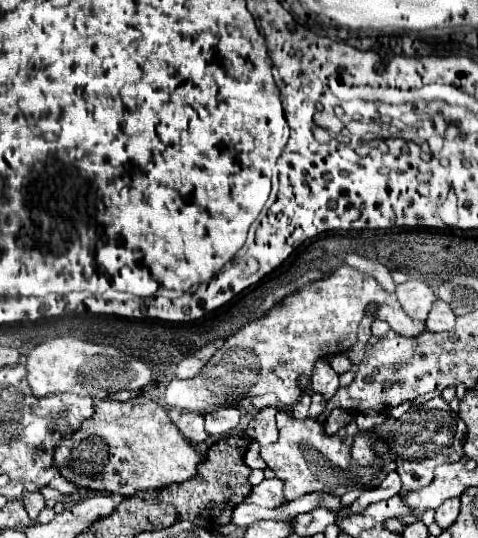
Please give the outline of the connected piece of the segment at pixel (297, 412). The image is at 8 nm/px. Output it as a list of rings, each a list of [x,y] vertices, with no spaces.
[[[302,394],[302,398],[292,406],[292,414],[298,420],[304,420],[308,416],[308,406],[310,406],[310,394]]]

